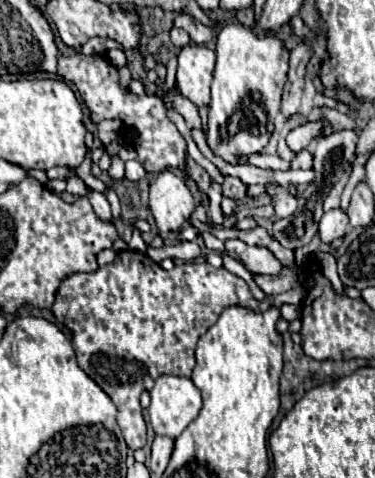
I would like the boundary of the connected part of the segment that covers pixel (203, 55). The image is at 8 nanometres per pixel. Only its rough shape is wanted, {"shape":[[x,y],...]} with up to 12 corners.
{"shape":[[185,45],[177,87],[197,107],[209,105],[215,51]]}

